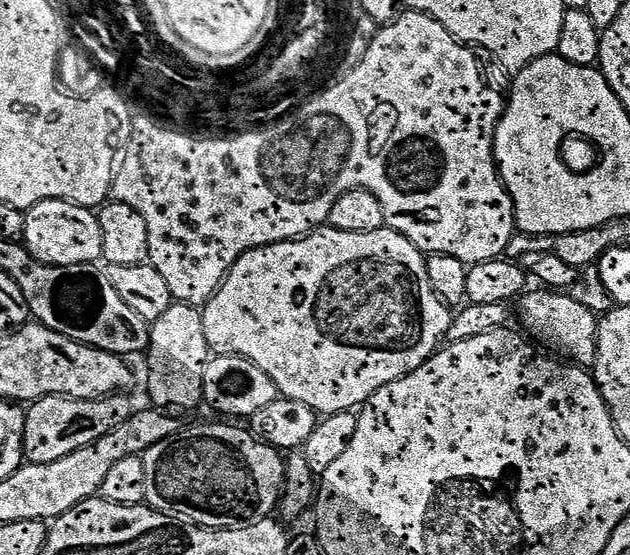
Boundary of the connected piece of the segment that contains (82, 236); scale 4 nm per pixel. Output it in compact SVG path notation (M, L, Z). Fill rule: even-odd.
M42 200L40 204L26 209L25 234L22 243L31 251L31 256L42 264L53 266L81 266L103 260L103 239L101 238L101 222L92 209L82 208L79 204L71 204L67 200Z

